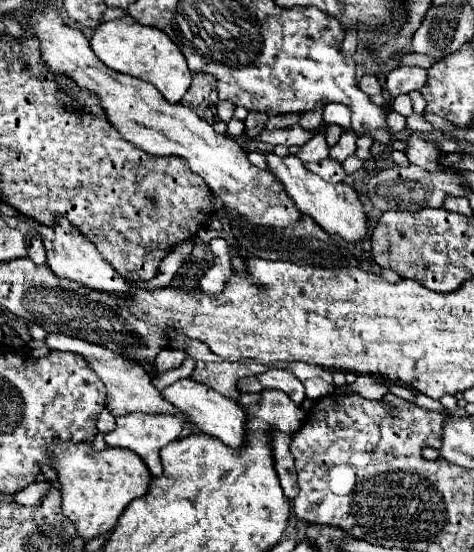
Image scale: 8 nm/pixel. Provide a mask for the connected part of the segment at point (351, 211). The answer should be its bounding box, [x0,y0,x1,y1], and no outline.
[267,153,369,243]

